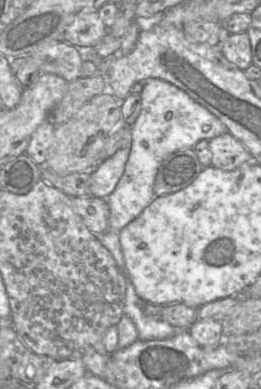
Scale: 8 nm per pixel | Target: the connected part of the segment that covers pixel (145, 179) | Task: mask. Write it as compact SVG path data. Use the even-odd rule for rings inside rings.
M147 79L140 96L141 111L131 125L132 144L124 172L114 191L103 198L106 199L110 209L108 227L104 233L96 234L125 276L126 268L120 245L120 232L156 198L153 185L162 162L176 151L193 148L201 140L211 140L228 132L221 120L207 108L197 103L185 91L163 79Z

